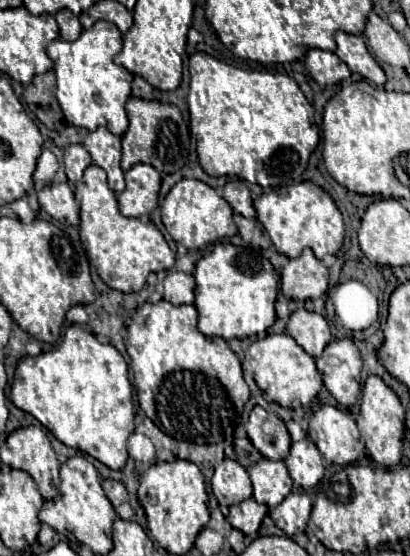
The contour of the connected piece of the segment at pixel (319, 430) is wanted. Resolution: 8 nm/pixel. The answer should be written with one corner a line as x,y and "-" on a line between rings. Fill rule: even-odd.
324,405
312,417
310,427
308,427
308,439
314,441
314,445
318,445
318,451
322,453
322,457
334,465
350,465
364,455
364,441
362,441
362,435
358,431
352,415
340,411
332,405

